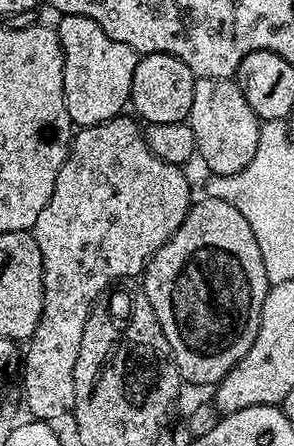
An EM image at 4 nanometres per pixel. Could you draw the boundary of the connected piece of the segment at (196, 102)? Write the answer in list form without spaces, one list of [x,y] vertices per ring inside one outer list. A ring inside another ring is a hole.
[[[200,77],[193,87],[193,107],[189,124],[195,140],[198,160],[207,164],[208,174],[220,177],[233,175],[249,167],[249,159],[257,152],[259,116],[245,103],[245,95],[234,80],[222,77]]]

